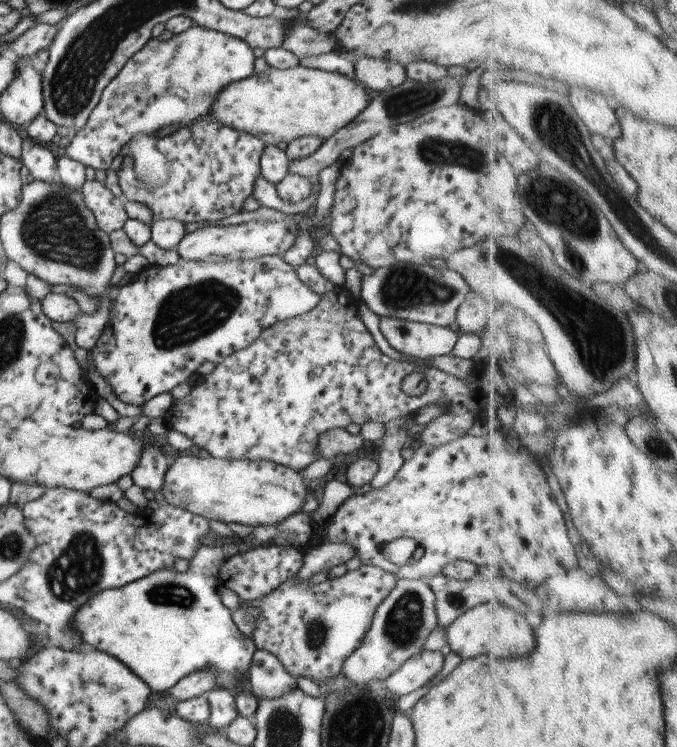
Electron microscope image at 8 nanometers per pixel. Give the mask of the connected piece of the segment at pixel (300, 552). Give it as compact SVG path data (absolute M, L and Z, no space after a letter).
M269 544L256 546L246 552L232 553L217 572L218 589L230 589L239 596L240 601L246 603L258 600L297 574L304 564L305 550L291 545Z

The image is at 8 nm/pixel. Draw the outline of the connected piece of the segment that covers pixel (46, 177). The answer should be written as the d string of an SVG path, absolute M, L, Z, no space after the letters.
M27 137L21 146L21 163L28 168L32 178L44 182L54 181L52 172L57 166L56 148Z

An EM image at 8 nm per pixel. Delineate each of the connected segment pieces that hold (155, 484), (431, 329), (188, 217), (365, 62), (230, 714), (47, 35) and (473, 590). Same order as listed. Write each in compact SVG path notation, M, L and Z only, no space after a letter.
M149 444L143 448L143 455L140 455L139 463L136 463L130 476L133 484L144 491L156 492L163 488L163 476L168 467L163 448Z
M392 317L380 319L380 330L392 348L407 356L422 359L451 354L459 339L459 331L455 327L415 323Z
M208 115L201 116L198 120L195 120L192 124L188 126L179 127L176 132L172 132L172 134L168 134L163 138L158 137L155 142L156 150L159 150L167 159L170 167L170 174L167 180L157 186L156 183L150 183L144 180L138 179L137 172L134 170L133 162L134 159L132 155L126 155L123 157L123 165L118 171L119 175L119 185L124 192L123 199L124 200L132 200L138 203L142 203L152 211L152 221L160 220L160 219L175 219L176 221L182 221L185 225L190 224L190 222L218 222L222 220L222 218L228 218L228 216L232 216L232 214L238 214L244 206L244 202L246 202L246 198L252 194L252 185L254 184L254 179L256 176L261 175L261 166L260 166L260 157L262 151L264 150L266 144L264 144L263 140L260 140L257 136L252 136L252 133L240 132L239 130L230 128L228 125L220 124L220 121L213 119Z
M363 58L354 67L357 82L372 92L387 91L407 79L405 67L388 59Z
M215 686L205 696L210 707L210 718L207 724L214 730L224 731L239 716L234 695L224 687Z
M47 23L31 26L29 30L14 39L9 47L9 53L21 59L34 56L40 50L47 50L57 35L57 26Z
M444 573L434 575L427 583L435 594L438 624L448 628L470 607L507 597L499 578L484 574L467 581L448 578Z

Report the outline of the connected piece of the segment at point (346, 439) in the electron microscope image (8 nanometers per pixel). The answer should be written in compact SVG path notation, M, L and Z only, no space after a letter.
M335 429L324 431L323 435L319 436L319 439L315 444L315 454L322 459L327 459L332 461L335 456L340 456L340 454L350 454L355 450L364 451L368 442L364 442L362 435L351 436L346 429Z

